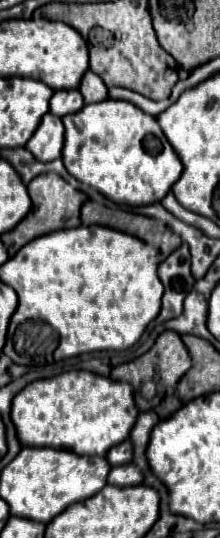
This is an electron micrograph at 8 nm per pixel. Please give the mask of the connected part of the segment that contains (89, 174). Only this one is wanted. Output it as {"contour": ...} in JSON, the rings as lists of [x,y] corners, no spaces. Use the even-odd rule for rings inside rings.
{"contour":[[[103,100],[97,104],[87,104],[75,114],[63,116],[65,124],[65,146],[63,146],[63,164],[71,176],[79,182],[95,188],[105,198],[127,204],[127,206],[149,206],[149,202],[161,202],[165,194],[173,188],[183,172],[183,164],[167,138],[163,136],[159,124],[149,114],[141,112],[137,106],[125,100]]]}

